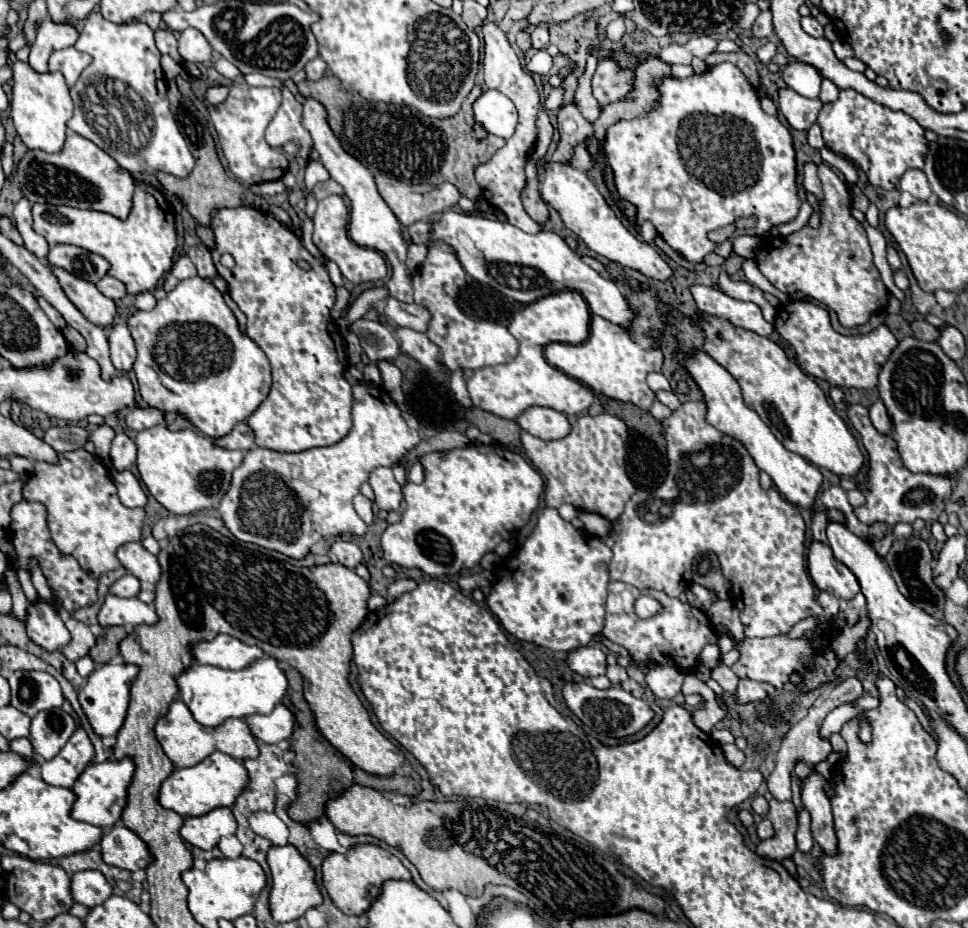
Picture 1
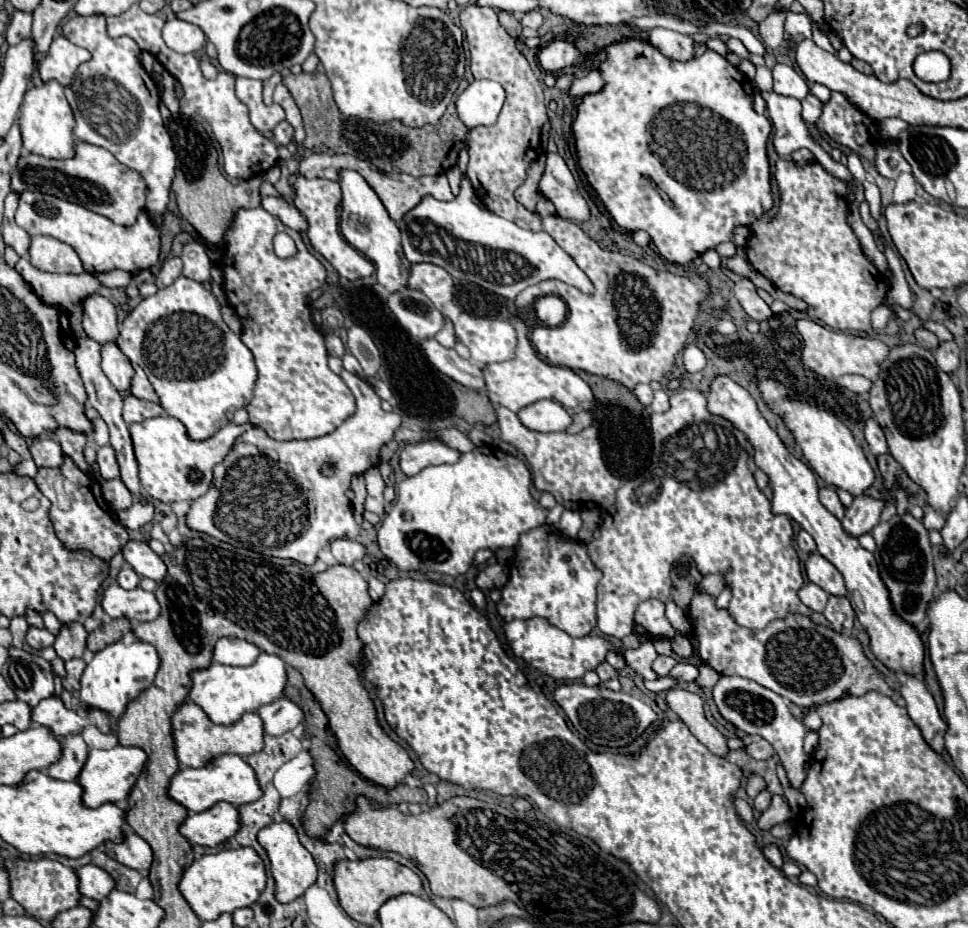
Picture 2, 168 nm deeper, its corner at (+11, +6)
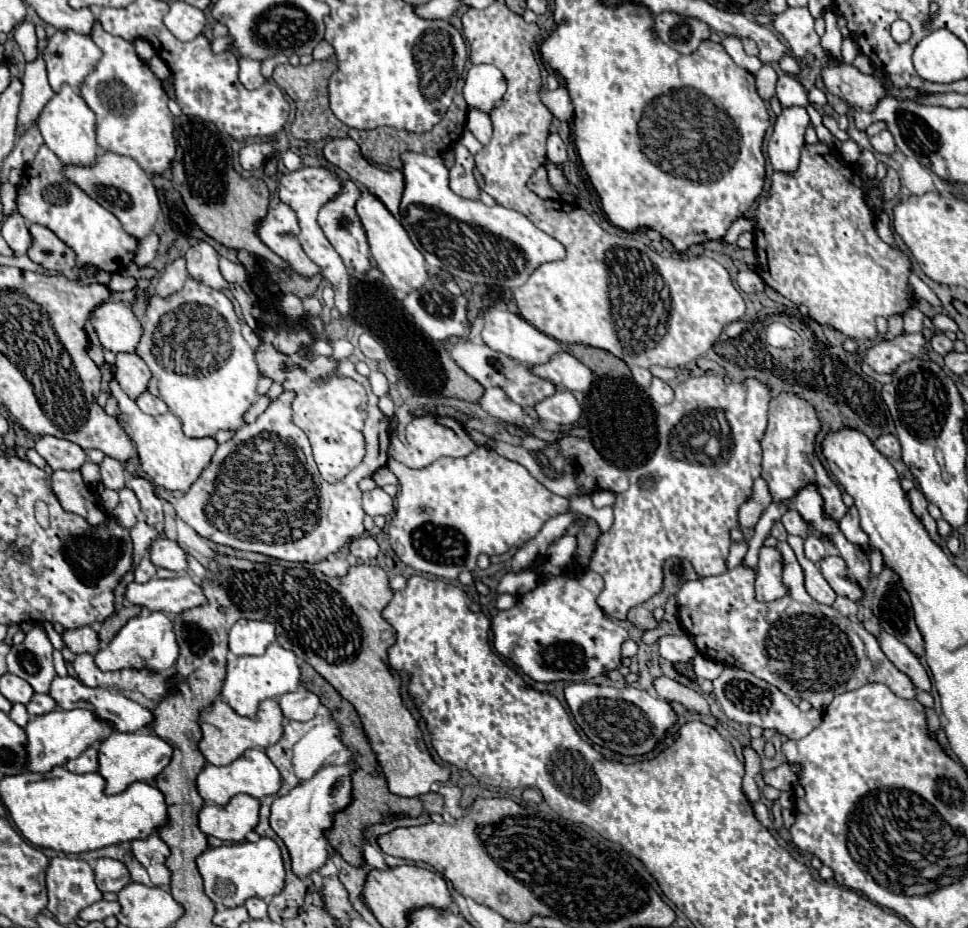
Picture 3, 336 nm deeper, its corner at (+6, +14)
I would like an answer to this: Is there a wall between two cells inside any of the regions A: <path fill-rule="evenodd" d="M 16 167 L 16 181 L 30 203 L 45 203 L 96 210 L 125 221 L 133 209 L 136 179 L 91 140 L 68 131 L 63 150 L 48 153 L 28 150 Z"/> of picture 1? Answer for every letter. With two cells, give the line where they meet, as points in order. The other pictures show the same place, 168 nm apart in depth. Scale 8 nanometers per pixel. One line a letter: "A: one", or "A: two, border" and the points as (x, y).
A: one

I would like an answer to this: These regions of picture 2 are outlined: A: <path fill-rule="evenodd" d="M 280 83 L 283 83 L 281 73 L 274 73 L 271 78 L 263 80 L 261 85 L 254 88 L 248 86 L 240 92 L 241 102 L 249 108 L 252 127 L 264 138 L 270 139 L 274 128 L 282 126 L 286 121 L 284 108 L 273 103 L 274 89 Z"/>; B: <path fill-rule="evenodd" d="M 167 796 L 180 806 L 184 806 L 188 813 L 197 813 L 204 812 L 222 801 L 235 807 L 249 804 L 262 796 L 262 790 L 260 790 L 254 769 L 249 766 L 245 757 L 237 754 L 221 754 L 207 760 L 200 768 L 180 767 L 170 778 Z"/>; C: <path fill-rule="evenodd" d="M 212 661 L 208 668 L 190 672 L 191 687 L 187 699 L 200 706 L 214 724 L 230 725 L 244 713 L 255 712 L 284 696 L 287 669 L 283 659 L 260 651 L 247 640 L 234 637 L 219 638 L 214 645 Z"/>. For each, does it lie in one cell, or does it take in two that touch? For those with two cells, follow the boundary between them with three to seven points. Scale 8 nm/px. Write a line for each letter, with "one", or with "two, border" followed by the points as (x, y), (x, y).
A: two, border (262, 84), (262, 100), (267, 105), (270, 105), (272, 102)
B: one
C: two, border (260, 651), (255, 660), (245, 666), (213, 662)

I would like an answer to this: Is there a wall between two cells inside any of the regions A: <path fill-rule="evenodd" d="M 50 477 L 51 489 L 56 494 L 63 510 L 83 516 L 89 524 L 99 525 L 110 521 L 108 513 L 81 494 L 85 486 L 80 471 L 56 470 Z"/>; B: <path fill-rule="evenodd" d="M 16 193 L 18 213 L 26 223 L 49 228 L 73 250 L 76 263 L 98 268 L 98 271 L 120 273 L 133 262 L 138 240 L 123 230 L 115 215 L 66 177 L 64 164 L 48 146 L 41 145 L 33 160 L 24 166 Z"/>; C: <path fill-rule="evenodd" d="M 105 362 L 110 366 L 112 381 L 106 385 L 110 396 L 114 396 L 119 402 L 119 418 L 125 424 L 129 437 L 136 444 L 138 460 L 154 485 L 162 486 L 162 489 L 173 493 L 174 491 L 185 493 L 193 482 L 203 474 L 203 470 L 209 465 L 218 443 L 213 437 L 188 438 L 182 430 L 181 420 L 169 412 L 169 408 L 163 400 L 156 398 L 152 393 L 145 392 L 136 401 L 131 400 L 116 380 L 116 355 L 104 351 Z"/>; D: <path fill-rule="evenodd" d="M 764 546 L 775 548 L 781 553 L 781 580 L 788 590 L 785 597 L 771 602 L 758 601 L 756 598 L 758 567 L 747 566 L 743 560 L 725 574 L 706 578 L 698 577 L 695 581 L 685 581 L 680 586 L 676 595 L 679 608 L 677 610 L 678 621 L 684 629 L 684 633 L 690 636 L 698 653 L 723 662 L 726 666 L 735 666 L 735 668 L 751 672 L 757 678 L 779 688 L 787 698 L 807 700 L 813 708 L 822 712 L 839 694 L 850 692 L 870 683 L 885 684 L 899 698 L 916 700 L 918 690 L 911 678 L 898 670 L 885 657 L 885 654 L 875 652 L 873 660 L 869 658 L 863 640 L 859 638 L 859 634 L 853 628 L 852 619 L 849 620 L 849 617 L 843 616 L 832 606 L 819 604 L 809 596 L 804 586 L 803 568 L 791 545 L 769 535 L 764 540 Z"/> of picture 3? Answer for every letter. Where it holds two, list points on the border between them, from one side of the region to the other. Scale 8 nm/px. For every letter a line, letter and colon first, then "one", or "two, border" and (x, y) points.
A: one
B: one
C: two, border (136, 401), (136, 405), (144, 413), (156, 415), (168, 412)
D: one

